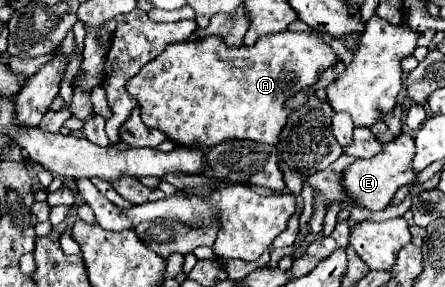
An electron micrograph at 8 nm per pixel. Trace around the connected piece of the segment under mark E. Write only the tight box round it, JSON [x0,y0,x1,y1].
[341,134,415,210]

